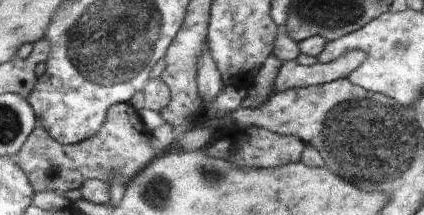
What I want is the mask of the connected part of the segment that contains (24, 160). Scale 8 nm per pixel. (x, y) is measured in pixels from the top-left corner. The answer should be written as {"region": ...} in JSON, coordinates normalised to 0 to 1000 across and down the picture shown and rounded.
{"region":[[[304,479],[271,484],[262,544],[252,544],[243,619],[177,670],[134,665],[101,591],[85,595],[71,642],[38,712],[38,744],[78,847],[83,888],[127,888],[144,916],[167,879],[189,879],[208,833],[264,842],[264,800],[281,837],[304,842],[323,800],[347,777],[373,721],[356,684],[356,614],[337,586],[323,512]]]}

